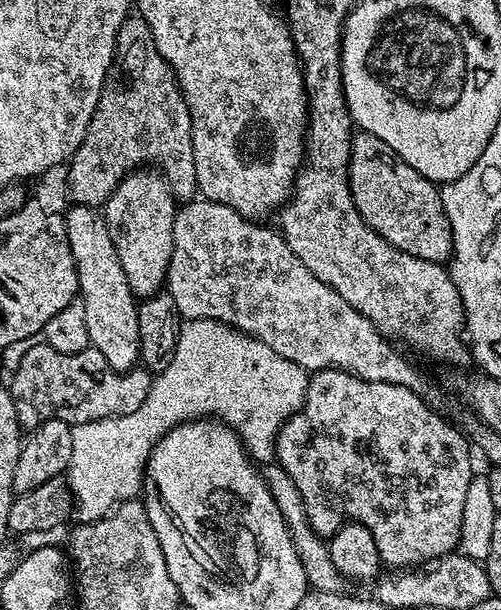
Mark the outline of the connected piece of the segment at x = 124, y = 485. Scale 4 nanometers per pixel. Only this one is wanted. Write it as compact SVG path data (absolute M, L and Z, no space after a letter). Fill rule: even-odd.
M183 320L179 326L173 362L169 362L169 366L165 366L165 370L152 379L149 398L141 402L138 410L133 410L133 414L121 414L72 427L73 458L67 467L65 479L77 505L78 519L82 523L92 524L115 511L124 500L138 497L149 468L151 452L157 442L161 442L169 429L184 424L186 420L218 418L237 433L253 460L260 465L272 463L279 427L303 405L308 379L306 368L297 366L297 362L289 362L289 358L281 358L277 350L269 350L269 346L265 346L265 342L256 336L238 332L219 320Z

